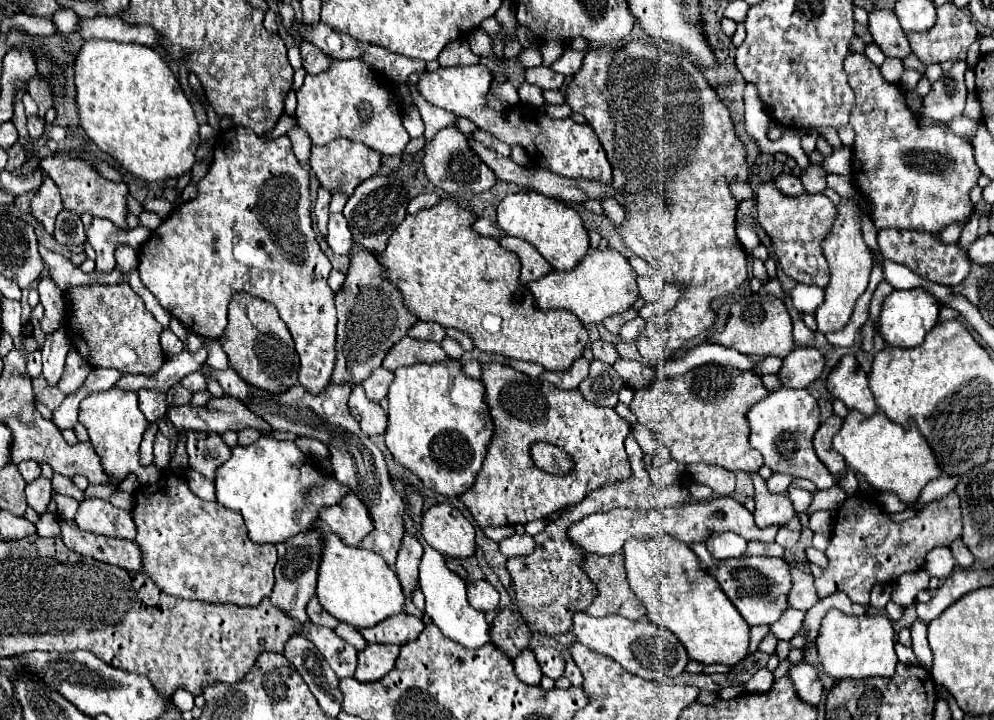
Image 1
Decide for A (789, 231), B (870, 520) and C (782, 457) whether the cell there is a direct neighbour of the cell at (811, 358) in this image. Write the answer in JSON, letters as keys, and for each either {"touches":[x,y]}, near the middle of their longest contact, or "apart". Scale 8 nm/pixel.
{"A":"apart","B":"apart","C":{"touches":[794,388]}}

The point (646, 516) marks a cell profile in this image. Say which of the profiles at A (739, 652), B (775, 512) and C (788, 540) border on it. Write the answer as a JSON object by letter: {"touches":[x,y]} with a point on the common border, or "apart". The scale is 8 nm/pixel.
{"A":{"touches":[654,536]},"B":{"touches":[762,527]},"C":{"touches":[775,535]}}

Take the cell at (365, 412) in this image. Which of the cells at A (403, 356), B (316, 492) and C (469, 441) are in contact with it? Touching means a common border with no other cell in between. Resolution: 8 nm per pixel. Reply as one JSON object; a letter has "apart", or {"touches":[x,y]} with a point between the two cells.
{"A":"apart","B":"apart","C":{"touches":[387,423]}}

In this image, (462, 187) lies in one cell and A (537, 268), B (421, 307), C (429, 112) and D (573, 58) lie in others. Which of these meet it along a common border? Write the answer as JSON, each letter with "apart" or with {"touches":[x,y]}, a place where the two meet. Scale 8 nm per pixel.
{"A":"apart","B":{"touches":[452,196]},"C":{"touches":[438,131]},"D":"apart"}

